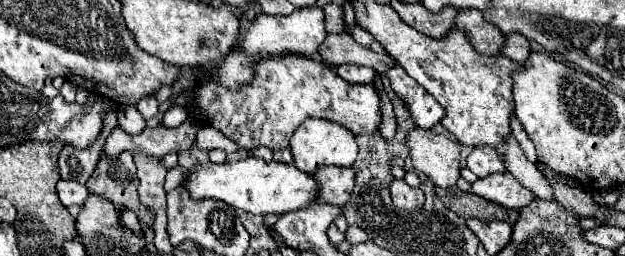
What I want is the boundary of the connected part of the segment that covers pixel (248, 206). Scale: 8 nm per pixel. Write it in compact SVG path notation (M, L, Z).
M246 157L240 159L236 163L224 163L224 165L200 165L196 169L192 169L192 175L186 179L186 187L192 195L192 199L220 199L228 205L232 205L234 209L252 213L252 215L286 215L298 209L306 209L310 205L314 205L318 201L318 183L310 173L300 171L296 165L286 165L286 163L278 163L278 161L262 161L258 157Z

